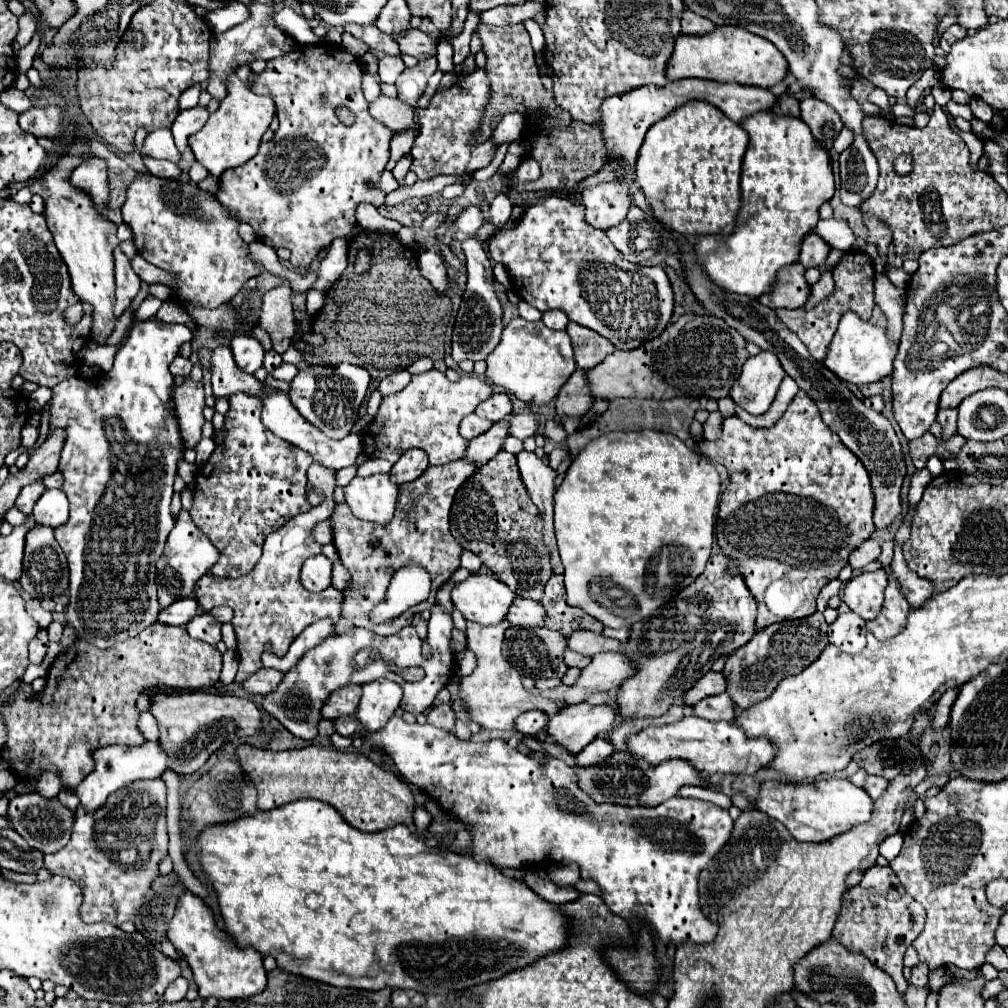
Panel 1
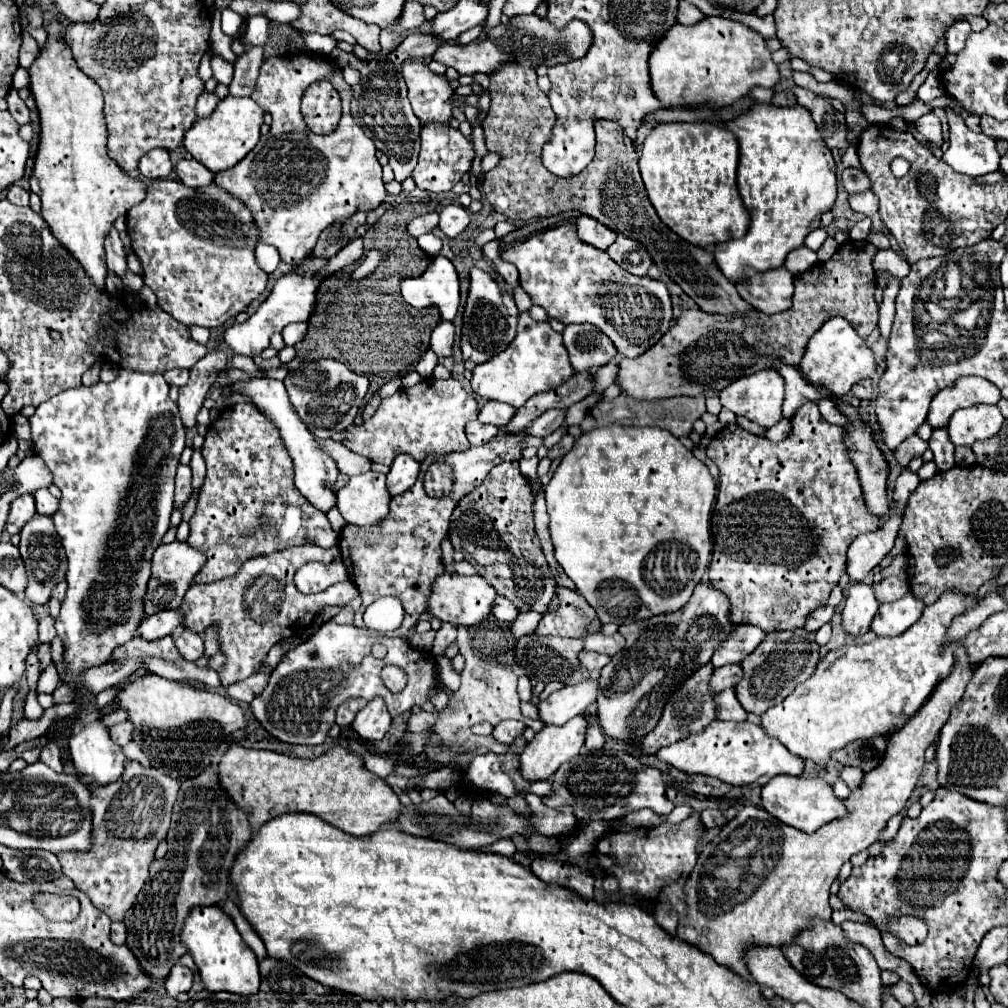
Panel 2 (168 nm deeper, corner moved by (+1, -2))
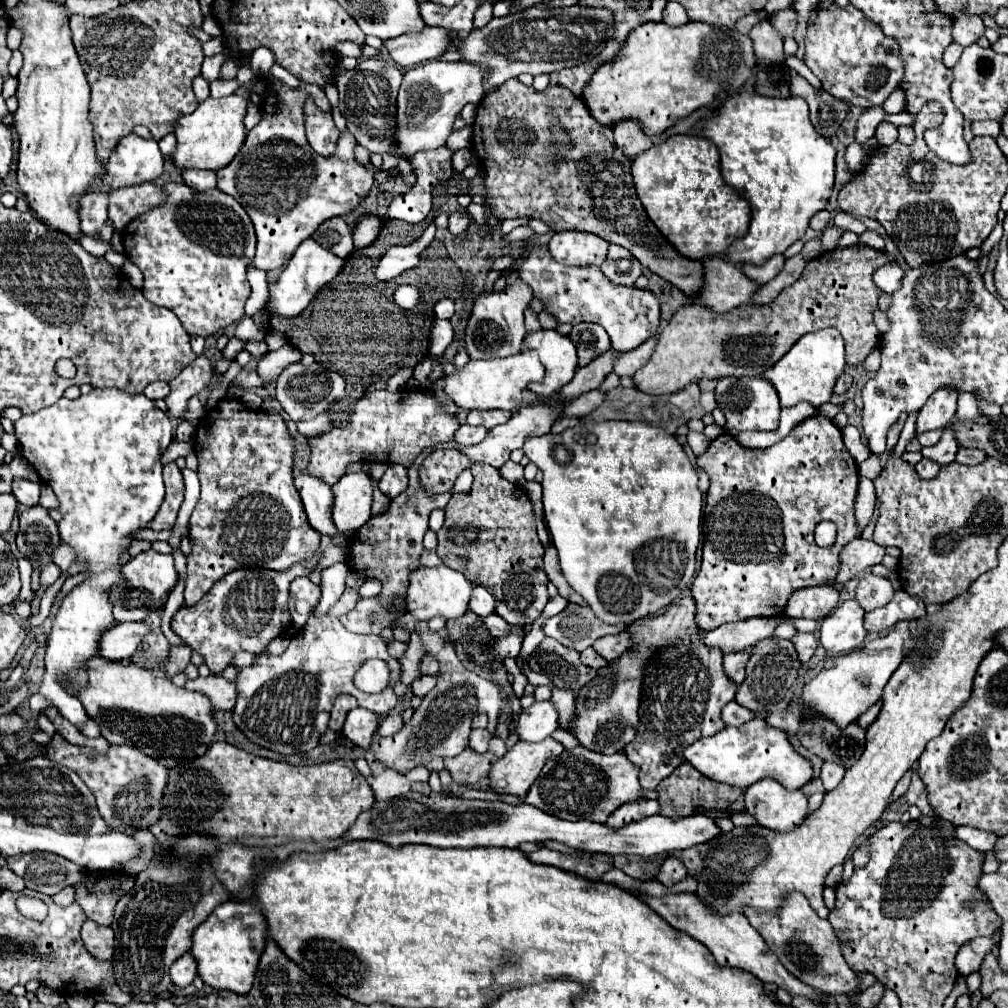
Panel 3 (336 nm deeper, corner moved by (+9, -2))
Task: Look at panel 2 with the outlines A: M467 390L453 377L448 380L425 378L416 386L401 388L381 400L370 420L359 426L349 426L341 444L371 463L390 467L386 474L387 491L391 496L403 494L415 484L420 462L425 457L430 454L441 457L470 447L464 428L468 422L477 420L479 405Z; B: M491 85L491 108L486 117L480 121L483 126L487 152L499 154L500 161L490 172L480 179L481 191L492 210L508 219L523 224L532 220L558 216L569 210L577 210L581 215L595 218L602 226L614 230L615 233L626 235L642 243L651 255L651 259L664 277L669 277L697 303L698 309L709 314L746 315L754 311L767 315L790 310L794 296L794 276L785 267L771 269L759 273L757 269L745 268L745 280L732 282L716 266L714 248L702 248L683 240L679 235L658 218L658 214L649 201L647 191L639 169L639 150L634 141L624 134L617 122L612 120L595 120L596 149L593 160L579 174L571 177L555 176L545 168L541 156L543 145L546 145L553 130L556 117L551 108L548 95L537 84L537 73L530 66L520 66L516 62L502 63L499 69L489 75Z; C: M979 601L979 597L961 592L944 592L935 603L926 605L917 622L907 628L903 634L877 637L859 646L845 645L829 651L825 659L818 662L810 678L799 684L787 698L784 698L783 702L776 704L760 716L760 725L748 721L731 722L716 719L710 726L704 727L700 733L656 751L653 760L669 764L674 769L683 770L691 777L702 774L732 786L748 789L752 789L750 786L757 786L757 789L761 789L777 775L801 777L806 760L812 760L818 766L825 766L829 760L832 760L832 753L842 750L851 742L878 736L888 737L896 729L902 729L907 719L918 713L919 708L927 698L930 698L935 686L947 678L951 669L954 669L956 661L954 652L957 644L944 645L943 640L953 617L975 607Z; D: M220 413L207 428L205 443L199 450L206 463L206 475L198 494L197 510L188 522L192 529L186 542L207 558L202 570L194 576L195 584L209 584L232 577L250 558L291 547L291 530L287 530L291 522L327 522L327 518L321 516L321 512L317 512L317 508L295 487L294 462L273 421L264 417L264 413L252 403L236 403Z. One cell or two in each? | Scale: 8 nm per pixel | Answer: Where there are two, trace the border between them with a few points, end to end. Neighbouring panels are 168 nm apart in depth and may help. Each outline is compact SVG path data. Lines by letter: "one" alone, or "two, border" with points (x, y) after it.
A: two, border (419, 462), (406, 453), (400, 453), (392, 461), (390, 467)
B: two, border (735, 283), (734, 286), (737, 292), (754, 310)
C: two, border (760, 724), (769, 736), (776, 737), (792, 753), (799, 755), (805, 761)
D: one

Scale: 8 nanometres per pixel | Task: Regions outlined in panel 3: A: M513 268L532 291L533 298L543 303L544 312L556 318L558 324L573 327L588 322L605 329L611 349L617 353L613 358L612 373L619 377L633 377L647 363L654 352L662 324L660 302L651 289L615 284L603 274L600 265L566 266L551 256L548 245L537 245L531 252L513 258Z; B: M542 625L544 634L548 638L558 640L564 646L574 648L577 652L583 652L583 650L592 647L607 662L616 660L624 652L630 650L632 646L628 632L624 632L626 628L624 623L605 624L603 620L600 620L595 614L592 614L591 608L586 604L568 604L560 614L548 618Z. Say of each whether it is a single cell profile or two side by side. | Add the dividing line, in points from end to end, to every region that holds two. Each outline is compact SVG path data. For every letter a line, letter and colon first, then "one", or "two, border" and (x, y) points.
A: two, border (657, 335), (649, 337), (632, 350), (617, 354)
B: two, border (623, 631), (603, 635), (592, 646)

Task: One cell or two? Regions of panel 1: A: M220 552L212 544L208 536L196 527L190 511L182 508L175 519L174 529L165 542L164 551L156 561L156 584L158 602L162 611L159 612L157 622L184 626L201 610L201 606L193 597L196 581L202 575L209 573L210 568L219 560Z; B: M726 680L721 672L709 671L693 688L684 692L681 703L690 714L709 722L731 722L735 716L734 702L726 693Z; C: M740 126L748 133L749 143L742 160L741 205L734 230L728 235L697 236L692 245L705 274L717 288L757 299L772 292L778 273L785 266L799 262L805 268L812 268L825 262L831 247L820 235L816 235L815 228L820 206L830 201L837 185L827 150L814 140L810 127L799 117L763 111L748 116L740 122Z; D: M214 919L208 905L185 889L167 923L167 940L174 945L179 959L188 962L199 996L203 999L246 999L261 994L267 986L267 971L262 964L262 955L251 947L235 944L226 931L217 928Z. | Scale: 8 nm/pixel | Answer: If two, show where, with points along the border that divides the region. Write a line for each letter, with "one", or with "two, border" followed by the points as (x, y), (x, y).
A: two, border (192, 597), (177, 599), (162, 609)
B: two, border (724, 691), (706, 695), (688, 708)
C: two, border (814, 231), (810, 231), (801, 241), (798, 261)
D: one

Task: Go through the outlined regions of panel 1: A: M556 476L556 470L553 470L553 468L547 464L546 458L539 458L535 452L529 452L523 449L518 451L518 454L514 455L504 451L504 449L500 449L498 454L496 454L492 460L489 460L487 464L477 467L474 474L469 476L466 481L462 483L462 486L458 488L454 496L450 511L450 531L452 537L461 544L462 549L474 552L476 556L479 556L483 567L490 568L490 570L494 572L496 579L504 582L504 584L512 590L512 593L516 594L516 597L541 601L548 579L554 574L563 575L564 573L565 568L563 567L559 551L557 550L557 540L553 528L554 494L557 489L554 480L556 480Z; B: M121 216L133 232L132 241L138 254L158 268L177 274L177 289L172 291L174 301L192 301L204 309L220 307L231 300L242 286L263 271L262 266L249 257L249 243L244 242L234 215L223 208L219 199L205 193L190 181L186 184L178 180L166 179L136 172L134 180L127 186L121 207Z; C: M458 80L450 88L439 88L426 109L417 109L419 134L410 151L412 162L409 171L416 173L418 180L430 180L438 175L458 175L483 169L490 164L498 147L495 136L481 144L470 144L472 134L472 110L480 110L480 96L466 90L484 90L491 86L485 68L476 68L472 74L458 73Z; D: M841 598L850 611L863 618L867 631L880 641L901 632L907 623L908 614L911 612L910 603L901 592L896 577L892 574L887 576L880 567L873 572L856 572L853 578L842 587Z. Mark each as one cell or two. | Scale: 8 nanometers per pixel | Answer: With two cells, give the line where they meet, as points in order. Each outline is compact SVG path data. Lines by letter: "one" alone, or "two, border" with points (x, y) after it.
A: two, border (515, 455), (523, 486), (543, 518), (543, 541), (554, 573)
B: one
C: one
D: two, border (889, 576), (883, 589), (881, 605), (875, 617), (865, 621)

